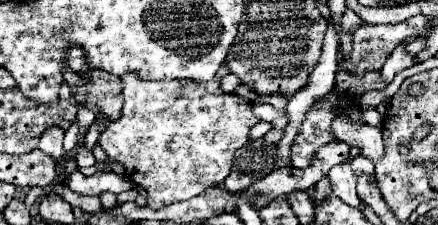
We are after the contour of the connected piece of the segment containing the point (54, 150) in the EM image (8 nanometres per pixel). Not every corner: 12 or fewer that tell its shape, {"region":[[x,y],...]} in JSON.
{"region":[[50,127],[40,137],[38,149],[52,159],[64,157],[64,131]]}

